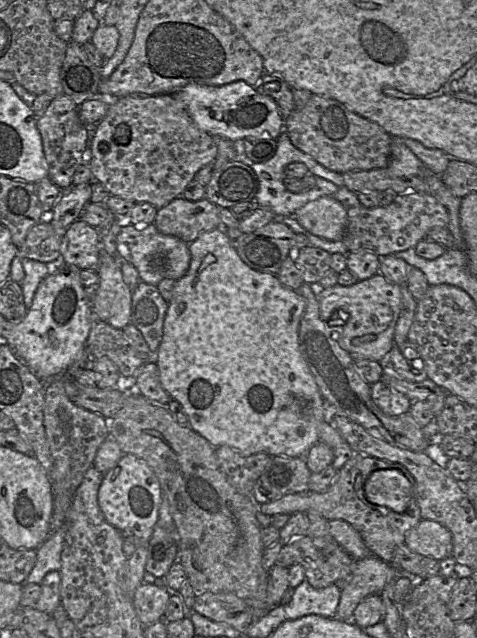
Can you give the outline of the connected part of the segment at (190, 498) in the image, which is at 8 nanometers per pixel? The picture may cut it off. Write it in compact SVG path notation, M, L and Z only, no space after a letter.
M142 394L125 397L123 407L115 414L113 418L105 418L105 421L109 432L116 439L121 450L124 453L134 454L144 459L156 474L161 486L161 496L165 495L168 498L171 514L177 527L178 562L180 562L183 566L183 569L187 575L187 582L192 586L196 595L204 592L231 592L234 593L238 598L244 600L246 604L252 609L252 622L257 621L263 617L269 610L267 609L268 571L265 570L262 565L262 555L265 548L261 540L262 527L256 519L256 509L252 500L238 492L226 479L225 474L218 464L215 448L206 438L191 429L190 426L181 426L169 411L167 404L150 400Z

